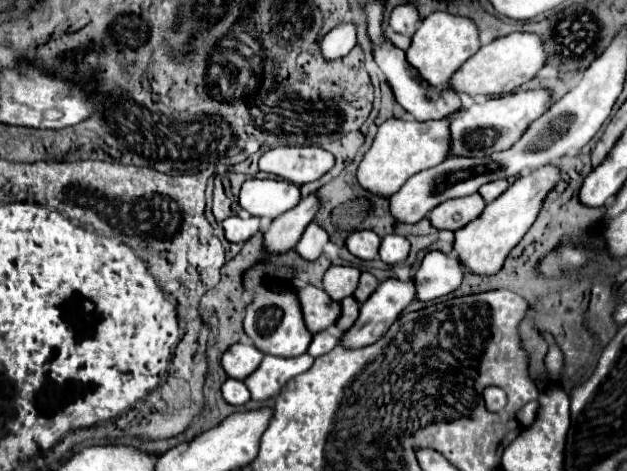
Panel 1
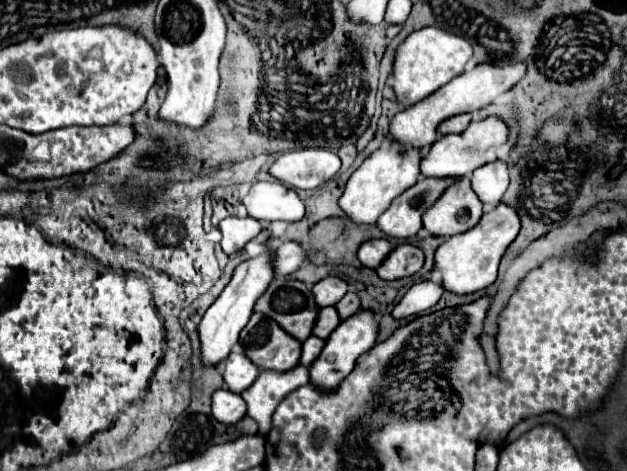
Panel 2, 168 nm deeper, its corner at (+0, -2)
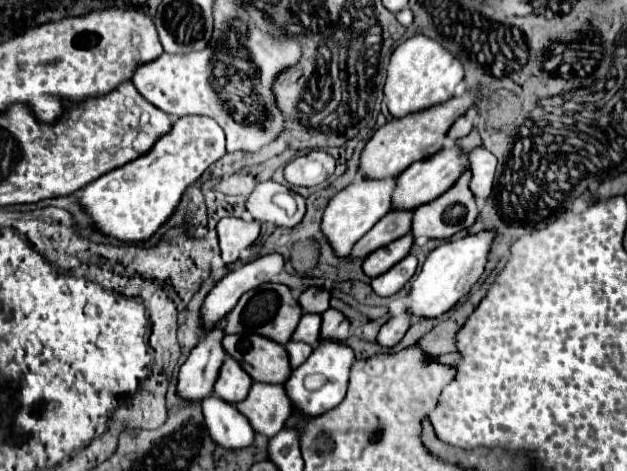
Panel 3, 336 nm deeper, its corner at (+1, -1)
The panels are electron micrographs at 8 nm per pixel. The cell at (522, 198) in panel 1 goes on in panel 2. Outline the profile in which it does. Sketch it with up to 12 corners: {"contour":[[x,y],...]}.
{"contour":[[505,203],[435,251],[441,287],[469,295],[497,279],[517,237]]}

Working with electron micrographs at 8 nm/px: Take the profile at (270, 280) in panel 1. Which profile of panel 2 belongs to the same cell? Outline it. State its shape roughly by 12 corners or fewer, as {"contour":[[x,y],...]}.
{"contour":[[253,313],[239,343],[259,367],[291,371],[301,343]]}

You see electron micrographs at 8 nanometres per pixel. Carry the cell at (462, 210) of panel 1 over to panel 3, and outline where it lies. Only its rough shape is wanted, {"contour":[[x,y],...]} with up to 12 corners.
{"contour":[[472,174],[414,212],[412,232],[450,238],[474,224]]}

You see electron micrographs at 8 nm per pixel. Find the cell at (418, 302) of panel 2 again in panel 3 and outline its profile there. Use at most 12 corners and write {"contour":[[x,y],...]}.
{"contour":[[412,314],[392,316],[378,334],[386,348],[398,344],[410,328]]}

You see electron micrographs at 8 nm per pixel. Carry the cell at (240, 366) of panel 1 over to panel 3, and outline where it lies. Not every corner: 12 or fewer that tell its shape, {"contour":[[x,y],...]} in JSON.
{"contour":[[232,356],[224,360],[214,394],[236,404],[246,398],[252,378]]}

